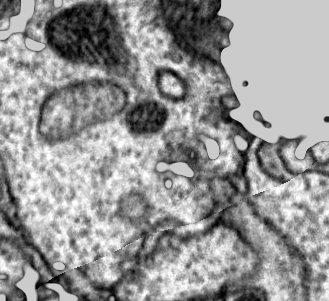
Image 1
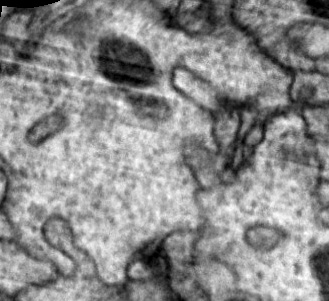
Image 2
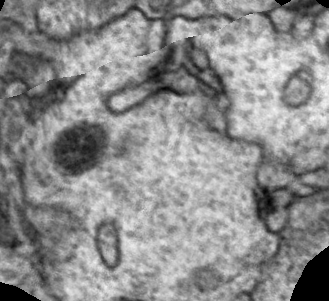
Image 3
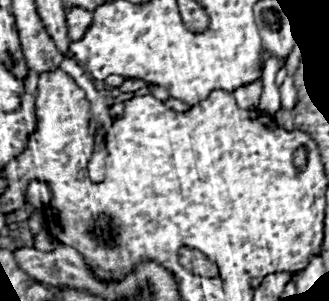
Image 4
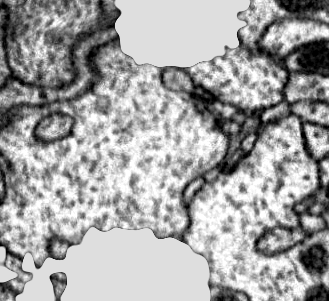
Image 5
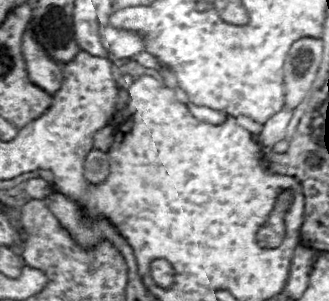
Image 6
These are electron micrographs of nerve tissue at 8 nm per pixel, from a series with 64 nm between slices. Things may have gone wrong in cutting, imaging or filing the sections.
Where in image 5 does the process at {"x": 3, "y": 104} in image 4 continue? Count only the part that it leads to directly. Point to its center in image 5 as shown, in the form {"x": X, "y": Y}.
{"x": 282, "y": 38}

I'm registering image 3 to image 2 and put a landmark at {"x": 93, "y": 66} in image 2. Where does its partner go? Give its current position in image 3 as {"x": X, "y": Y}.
{"x": 71, "y": 177}

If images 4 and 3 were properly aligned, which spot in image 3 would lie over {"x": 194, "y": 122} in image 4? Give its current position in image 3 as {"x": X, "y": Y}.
{"x": 218, "y": 151}

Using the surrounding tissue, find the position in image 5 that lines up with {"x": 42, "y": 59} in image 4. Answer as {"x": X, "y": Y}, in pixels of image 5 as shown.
{"x": 303, "y": 85}

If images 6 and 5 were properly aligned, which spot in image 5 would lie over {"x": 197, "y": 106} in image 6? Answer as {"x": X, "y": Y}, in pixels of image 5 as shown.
{"x": 193, "y": 192}

